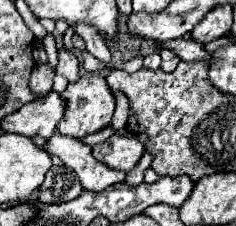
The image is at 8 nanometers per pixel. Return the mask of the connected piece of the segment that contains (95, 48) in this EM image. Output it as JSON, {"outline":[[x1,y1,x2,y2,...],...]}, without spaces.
{"outline":[[78,24,78,26,74,28,74,32,80,34,80,36,84,38,84,42,86,42,86,50,88,50,92,56,96,56,100,62,108,64,108,62,112,60,112,52,110,52,110,48,106,46,104,38,102,38,92,26,88,26,88,24]]}

